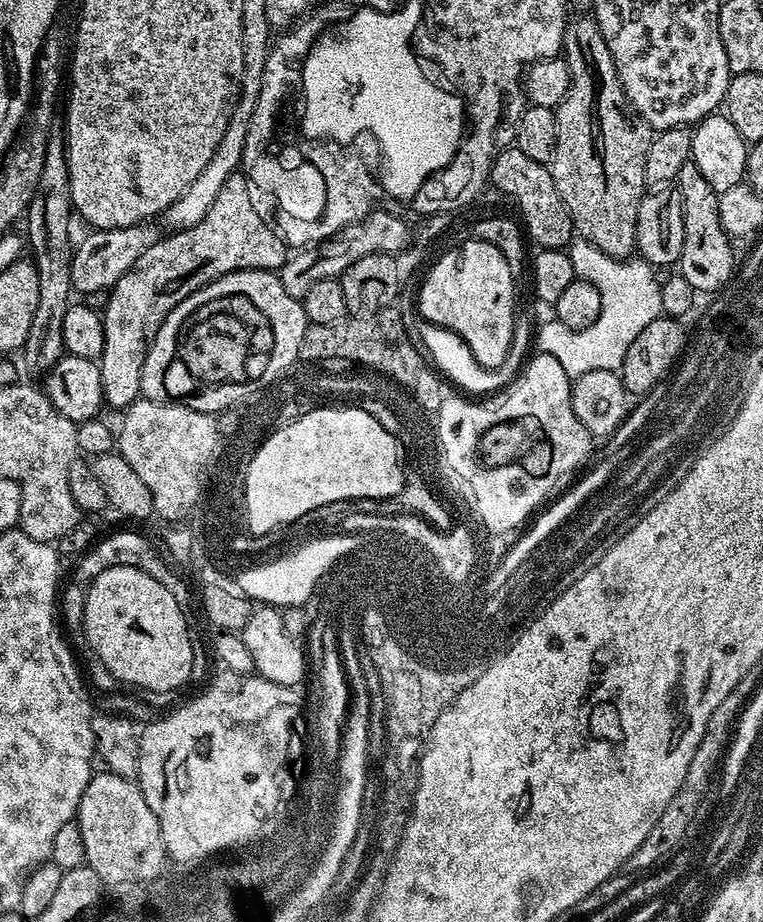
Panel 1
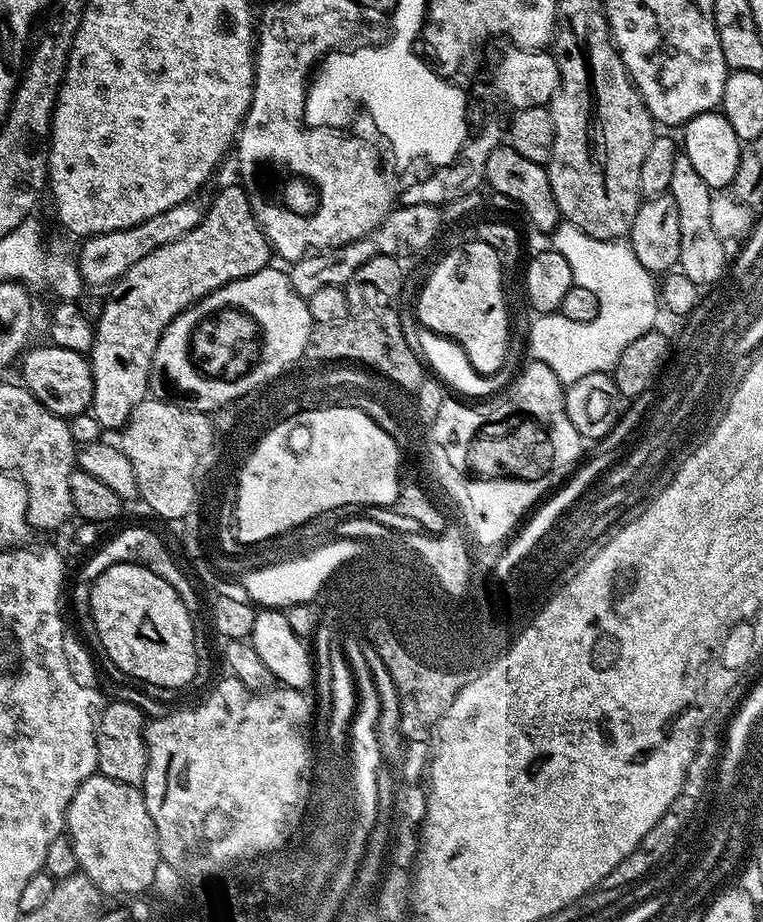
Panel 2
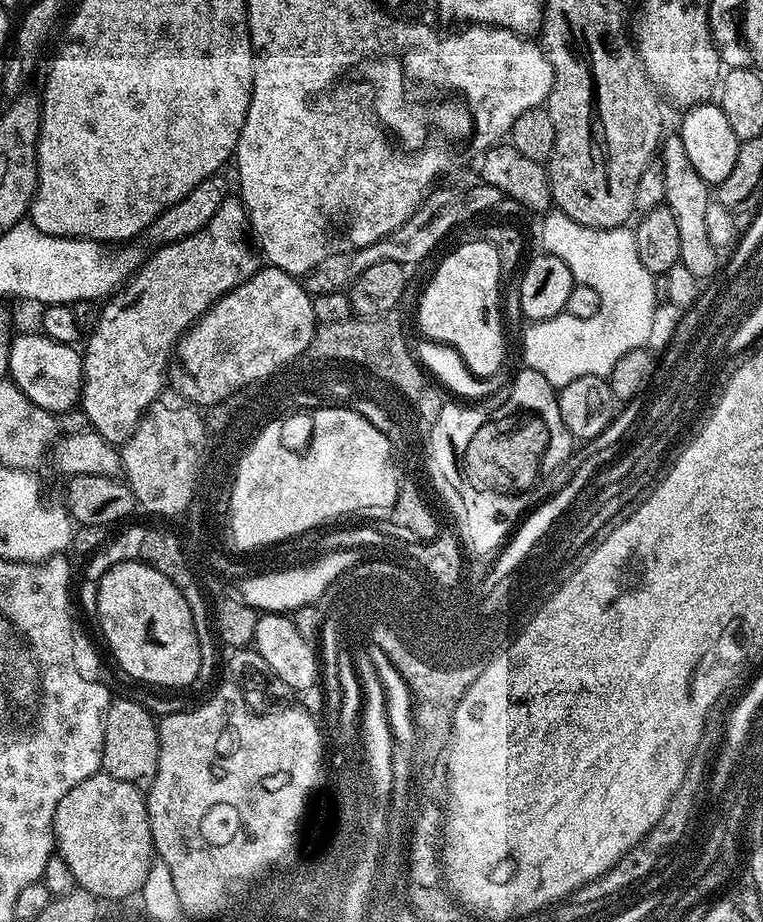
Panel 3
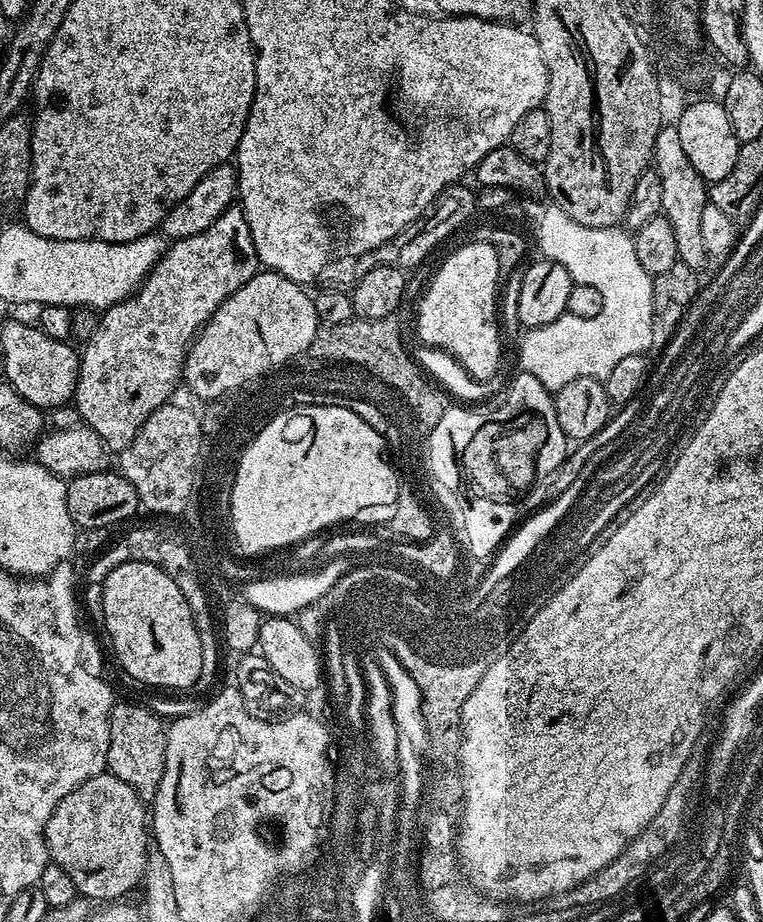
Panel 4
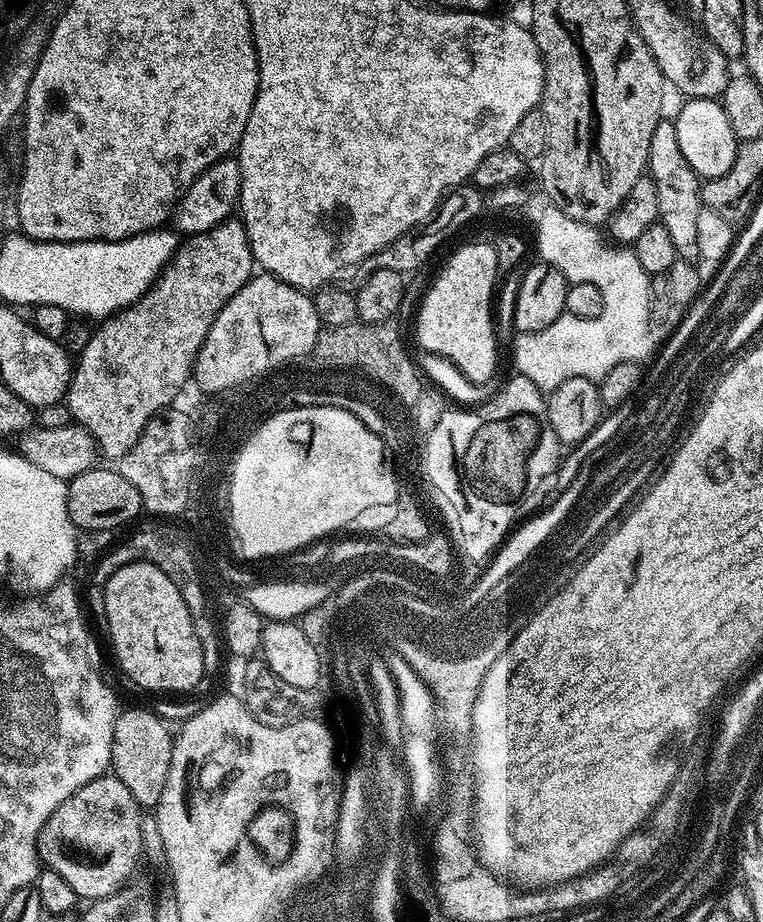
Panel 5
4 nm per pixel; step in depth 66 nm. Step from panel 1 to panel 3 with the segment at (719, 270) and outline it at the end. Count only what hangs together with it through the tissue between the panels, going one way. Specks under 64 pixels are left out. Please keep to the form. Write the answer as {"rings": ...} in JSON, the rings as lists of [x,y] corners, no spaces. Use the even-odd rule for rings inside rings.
{"rings":[[[668,134],[663,137],[662,147],[658,152],[666,174],[666,194],[664,204],[674,214],[674,222],[678,222],[678,246],[680,247],[680,263],[684,264],[691,274],[699,278],[712,278],[721,267],[721,253],[710,242],[710,233],[706,231],[706,210],[710,203],[710,185],[694,170],[690,158],[686,158],[686,146],[682,146],[679,134]]]}

